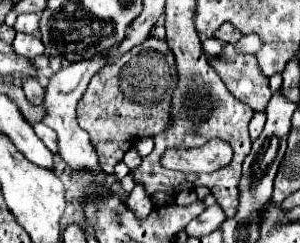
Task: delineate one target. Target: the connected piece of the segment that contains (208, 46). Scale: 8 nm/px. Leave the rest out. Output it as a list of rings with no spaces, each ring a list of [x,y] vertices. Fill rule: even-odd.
[[[216,38],[204,40],[204,50],[206,50],[210,56],[214,56],[214,58],[222,58],[222,56],[224,56],[224,46],[222,46],[222,42],[216,40]]]

